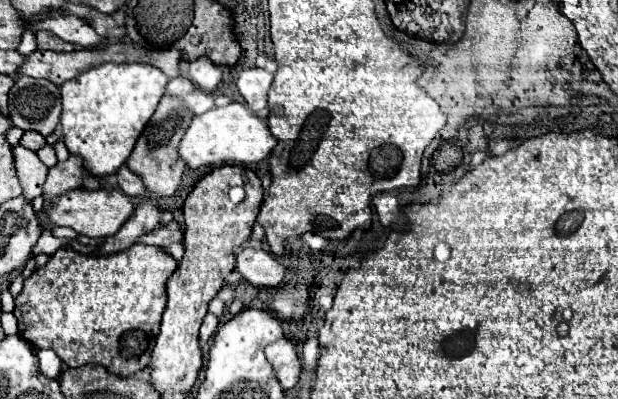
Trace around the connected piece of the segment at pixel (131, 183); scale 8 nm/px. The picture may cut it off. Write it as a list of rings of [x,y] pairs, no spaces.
[[[123,165],[123,169],[119,169],[119,173],[117,173],[117,181],[119,181],[119,187],[129,195],[129,197],[147,197],[149,193],[147,193],[147,189],[145,189],[145,185],[143,185],[143,181],[135,175],[135,173],[131,173],[125,165]]]

